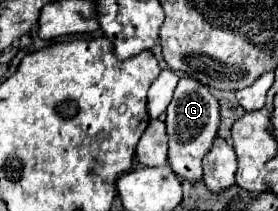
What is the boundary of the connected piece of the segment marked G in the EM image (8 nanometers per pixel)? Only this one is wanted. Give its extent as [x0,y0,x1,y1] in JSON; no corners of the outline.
[167,76,219,182]

